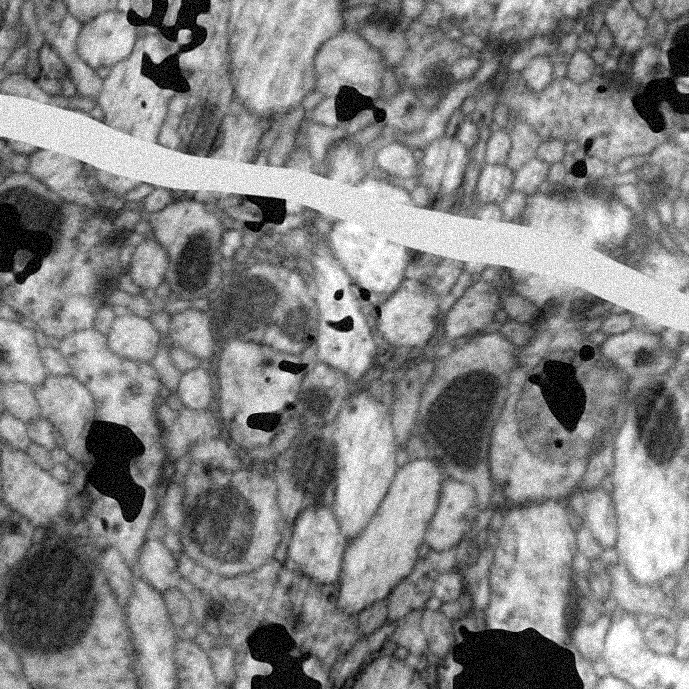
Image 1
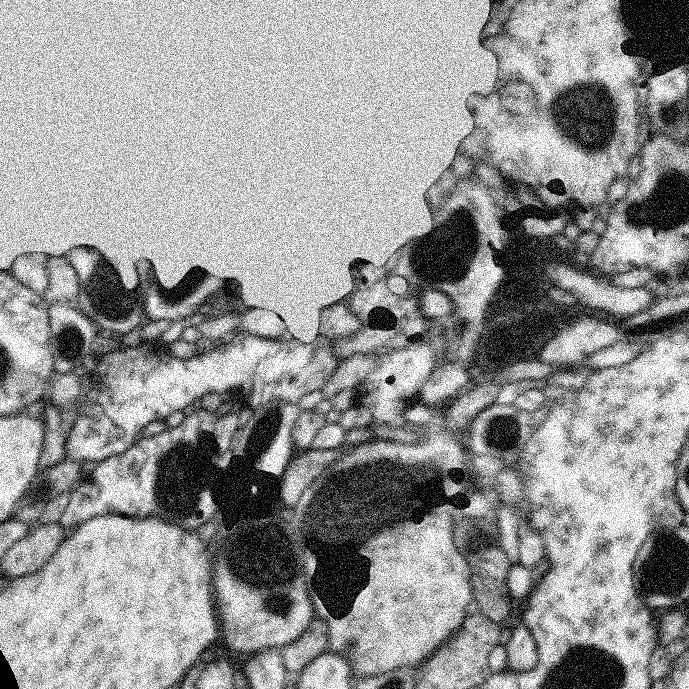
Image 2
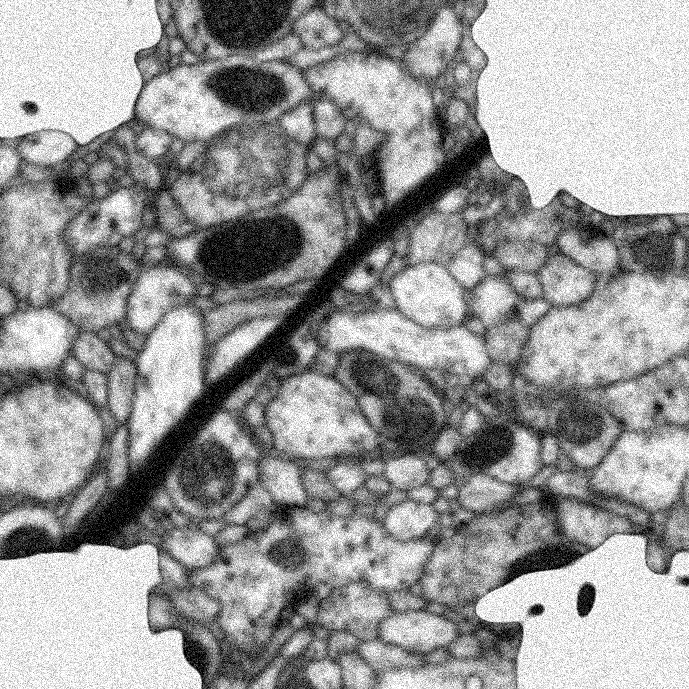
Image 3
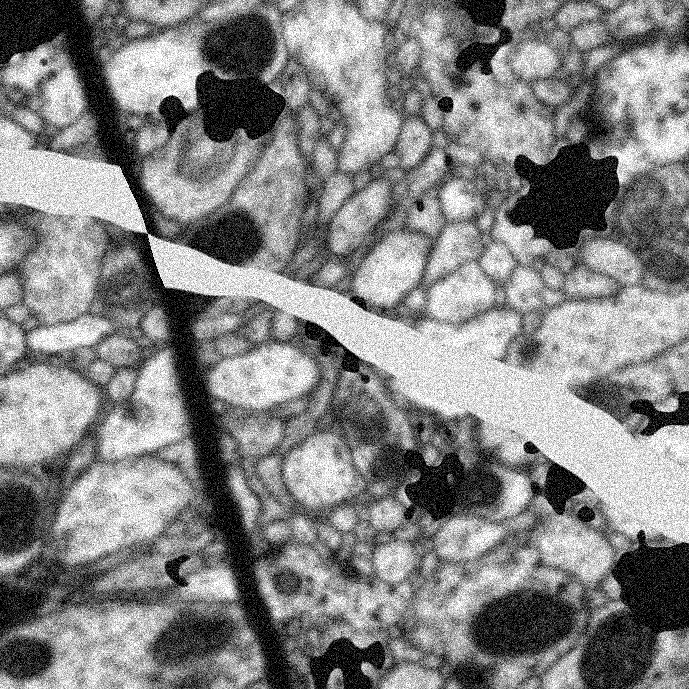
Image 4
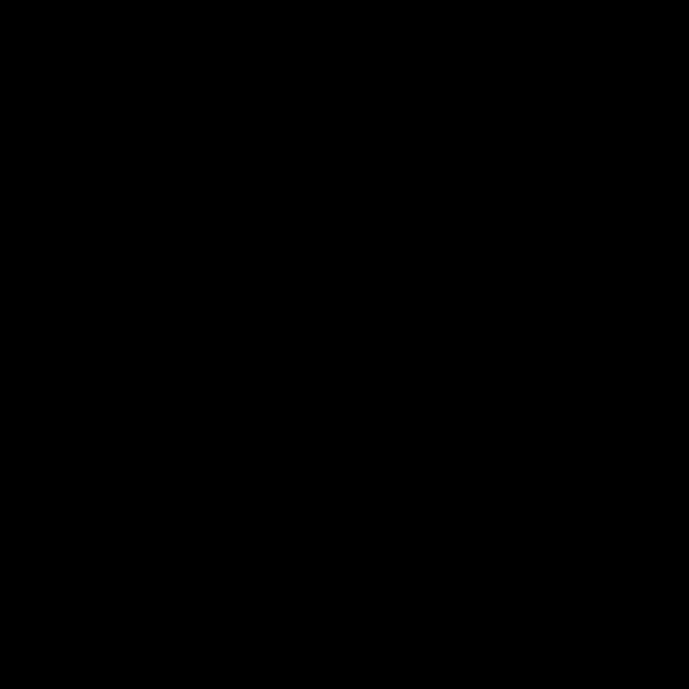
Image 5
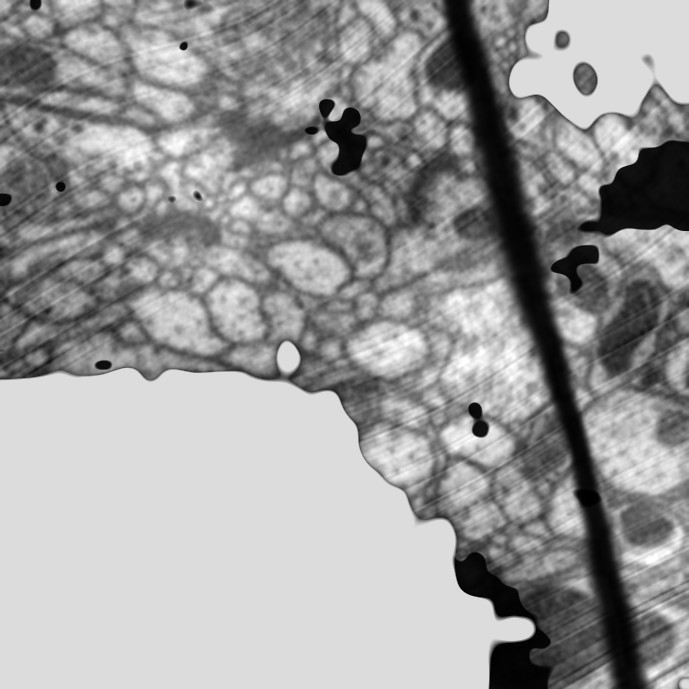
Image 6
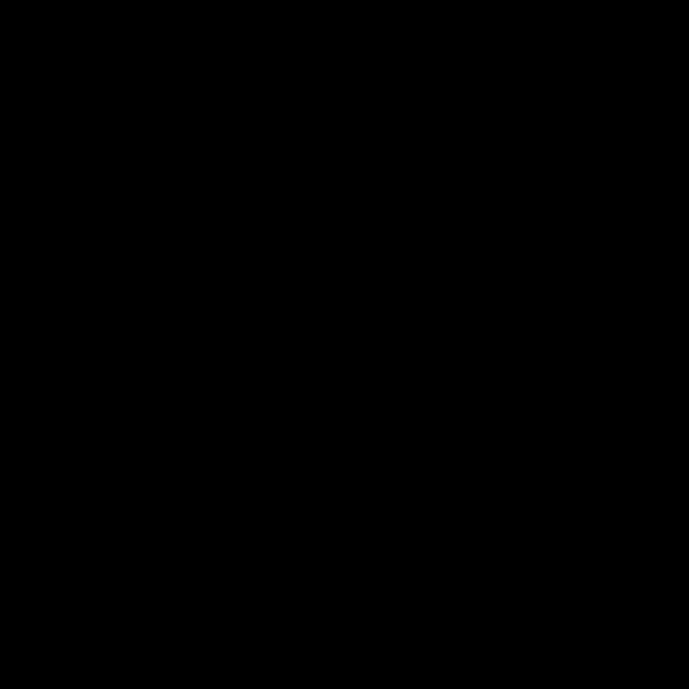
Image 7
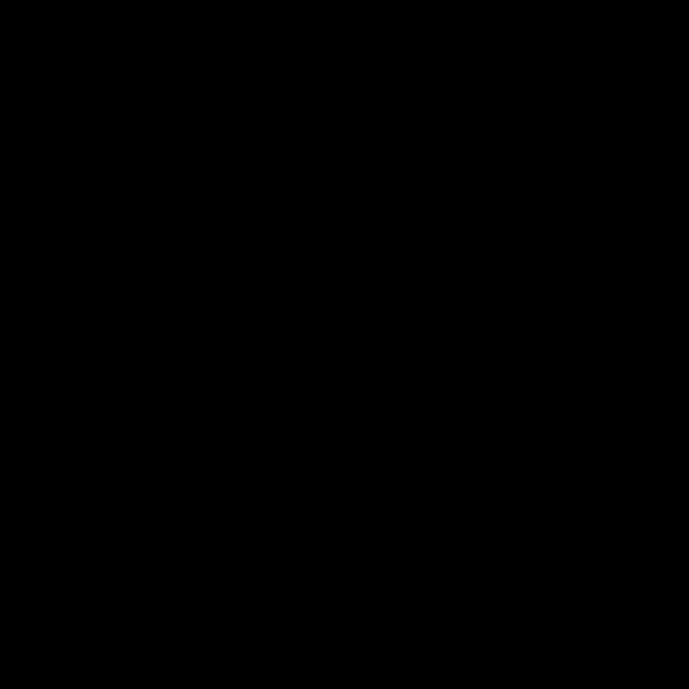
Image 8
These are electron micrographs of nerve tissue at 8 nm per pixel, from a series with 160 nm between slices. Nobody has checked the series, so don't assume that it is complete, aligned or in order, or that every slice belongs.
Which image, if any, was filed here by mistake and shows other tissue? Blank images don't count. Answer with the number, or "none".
2

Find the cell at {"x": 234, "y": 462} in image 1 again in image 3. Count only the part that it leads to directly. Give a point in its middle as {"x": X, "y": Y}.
{"x": 281, "y": 477}

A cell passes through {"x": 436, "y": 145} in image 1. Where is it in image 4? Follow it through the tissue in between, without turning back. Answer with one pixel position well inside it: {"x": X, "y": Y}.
{"x": 460, "y": 242}

